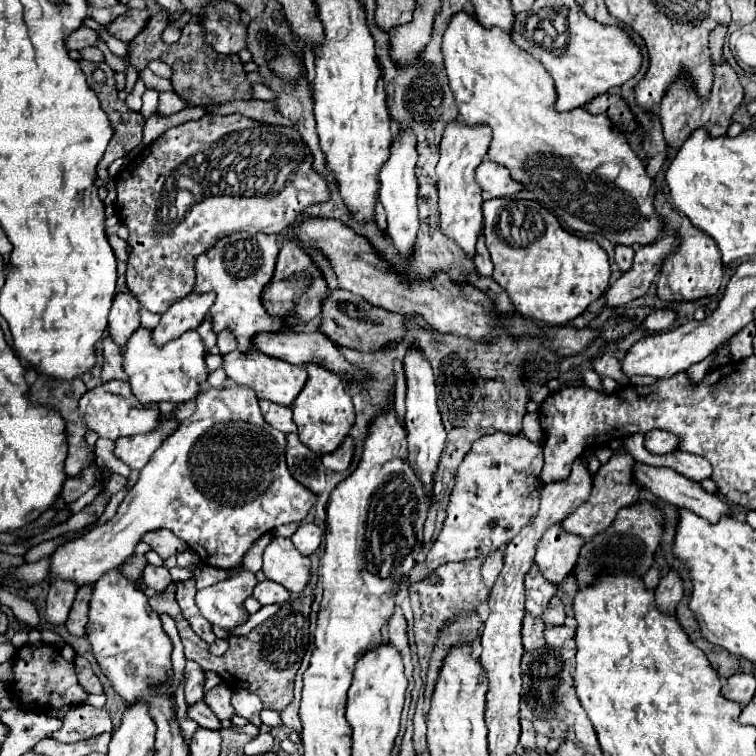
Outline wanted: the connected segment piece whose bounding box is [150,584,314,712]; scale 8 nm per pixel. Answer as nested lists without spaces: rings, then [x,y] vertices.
[[[170,584],[164,592],[156,594],[150,598],[152,610],[158,614],[168,614],[170,618],[178,620],[178,632],[184,644],[184,654],[186,660],[198,662],[204,670],[214,670],[222,682],[230,690],[248,690],[256,696],[260,696],[264,708],[270,710],[284,710],[292,702],[292,690],[294,690],[294,676],[302,664],[302,658],[308,648],[308,638],[310,638],[310,606],[312,606],[314,596],[302,596],[298,602],[290,602],[286,606],[280,606],[280,610],[256,626],[248,636],[230,636],[228,640],[228,650],[222,656],[212,656],[208,652],[208,644],[200,640],[194,630],[190,628],[188,620],[180,614],[180,608],[174,600],[174,584]]]

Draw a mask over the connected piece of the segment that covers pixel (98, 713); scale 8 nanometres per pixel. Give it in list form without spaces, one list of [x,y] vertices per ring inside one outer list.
[[[76,706],[62,716],[62,728],[56,730],[56,734],[50,734],[50,738],[70,744],[98,736],[112,728],[114,726],[106,710],[94,706]]]

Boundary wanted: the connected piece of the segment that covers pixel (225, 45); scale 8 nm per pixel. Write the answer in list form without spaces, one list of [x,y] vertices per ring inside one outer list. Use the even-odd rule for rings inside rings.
[[[216,2],[206,8],[202,20],[206,42],[220,54],[238,54],[246,50],[248,24],[240,20],[240,8],[232,2]]]

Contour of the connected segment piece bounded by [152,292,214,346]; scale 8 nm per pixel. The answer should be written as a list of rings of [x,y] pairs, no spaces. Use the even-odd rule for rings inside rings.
[[[188,294],[184,300],[178,300],[168,312],[162,314],[158,326],[152,330],[152,340],[156,346],[164,346],[166,342],[182,336],[188,330],[196,330],[206,318],[210,306],[214,302],[214,294]]]

